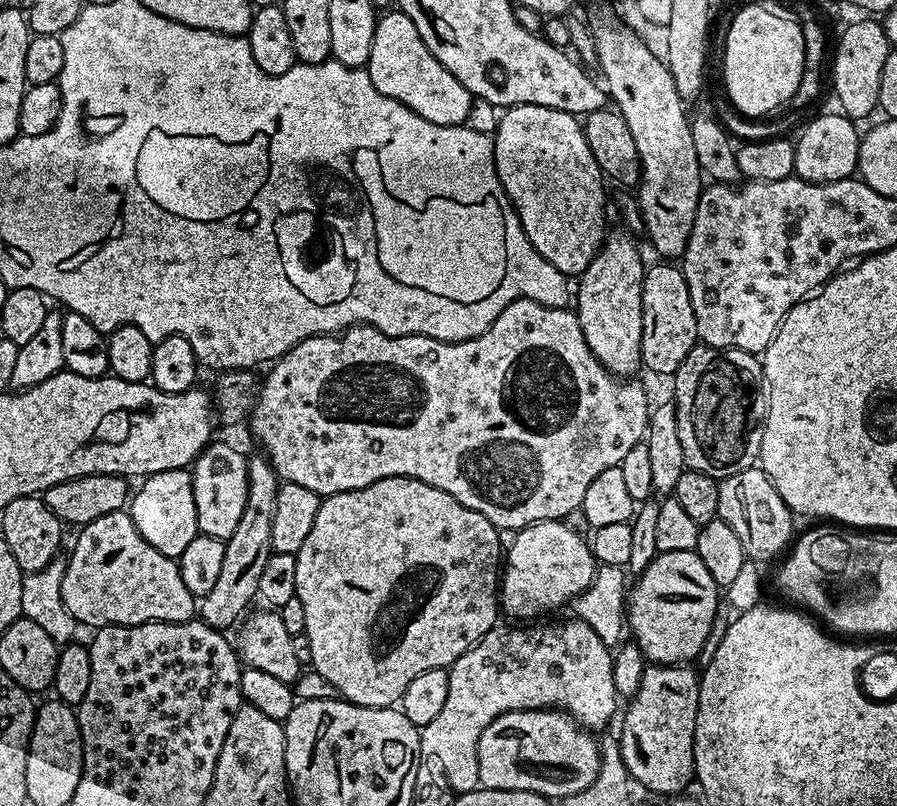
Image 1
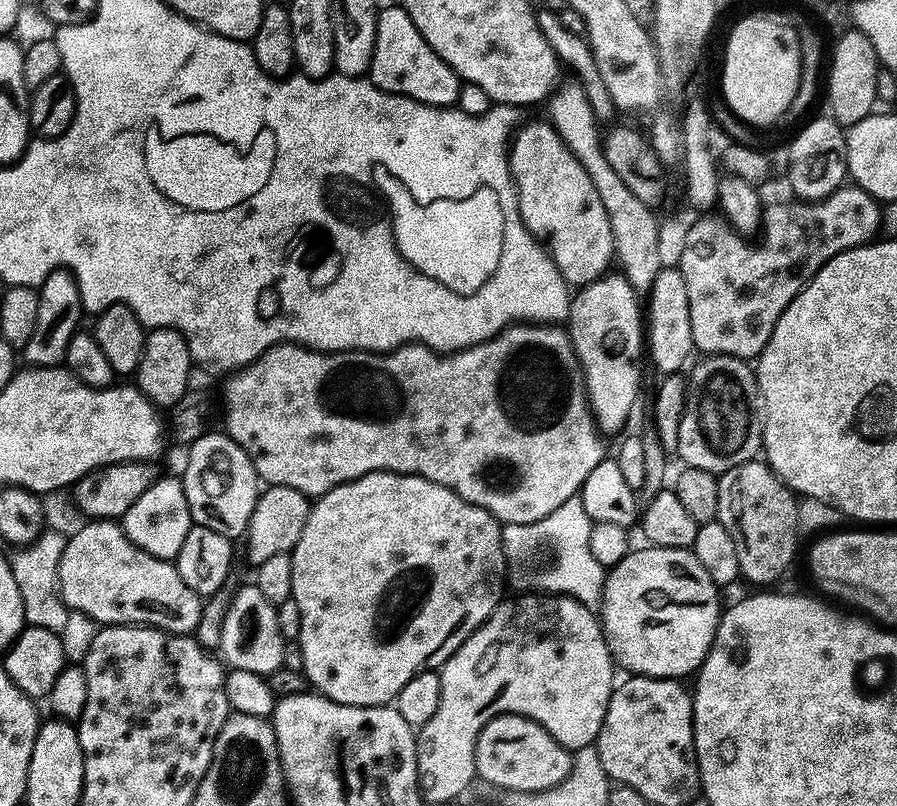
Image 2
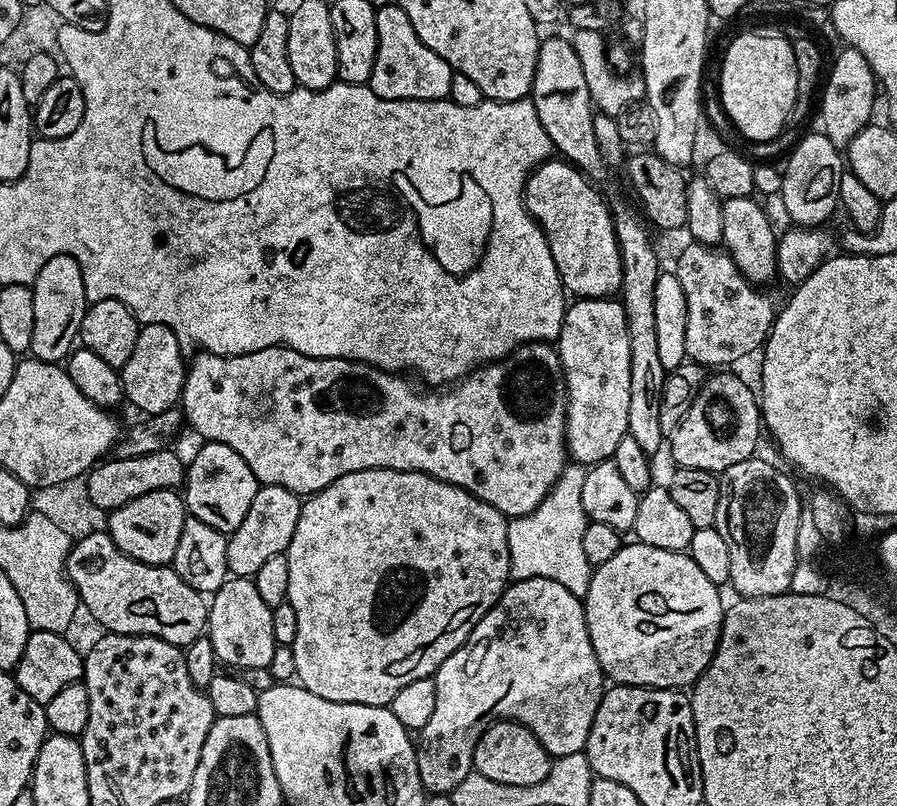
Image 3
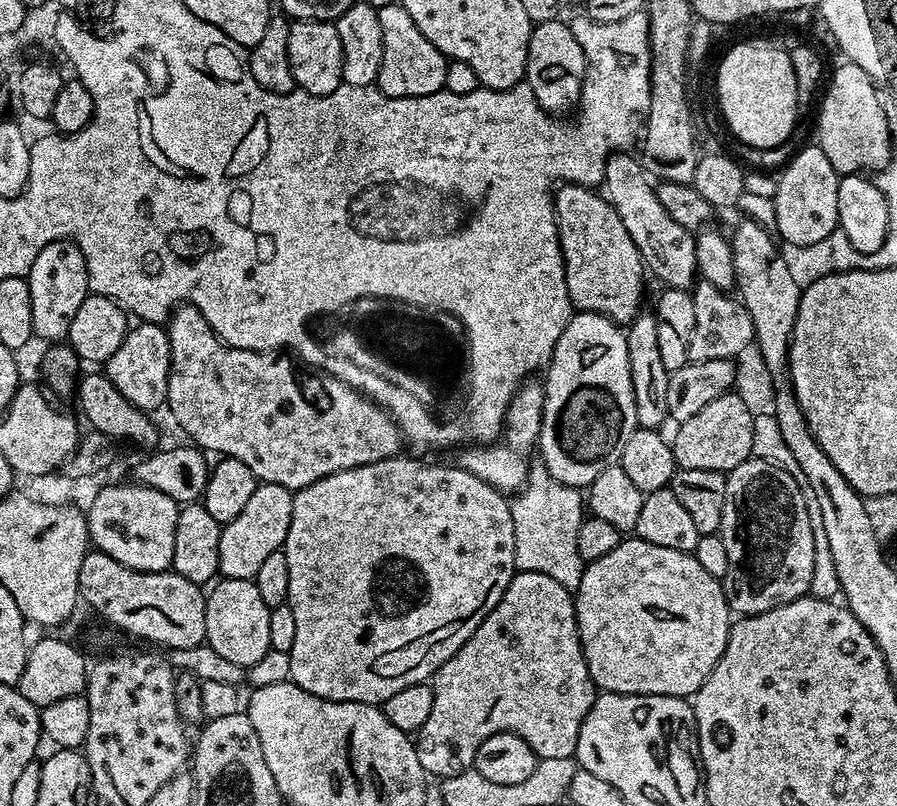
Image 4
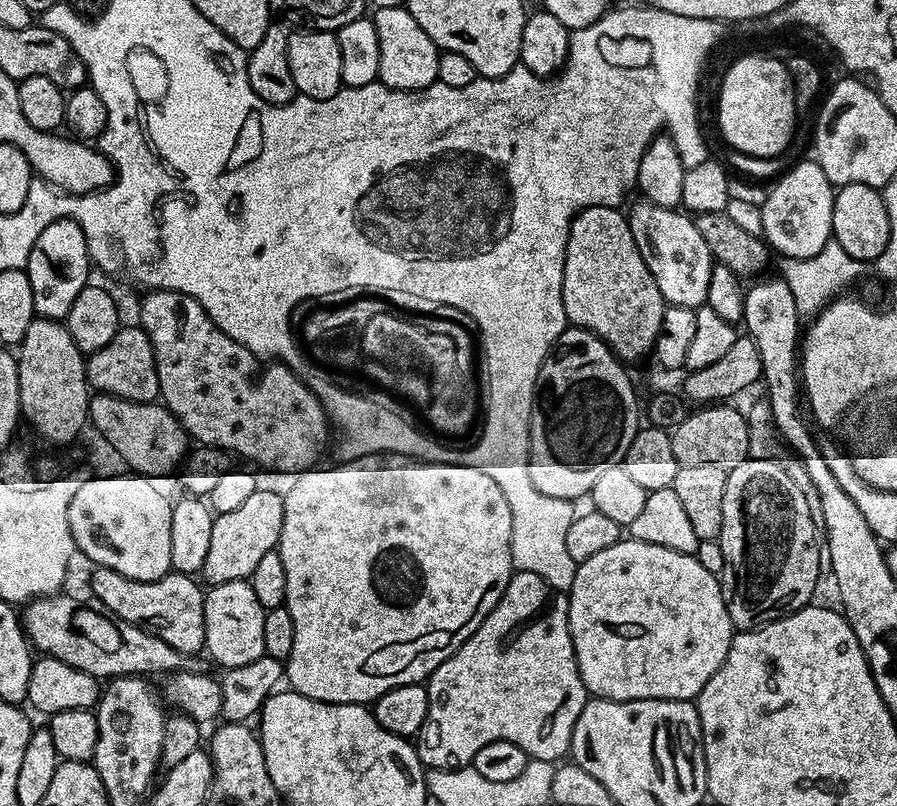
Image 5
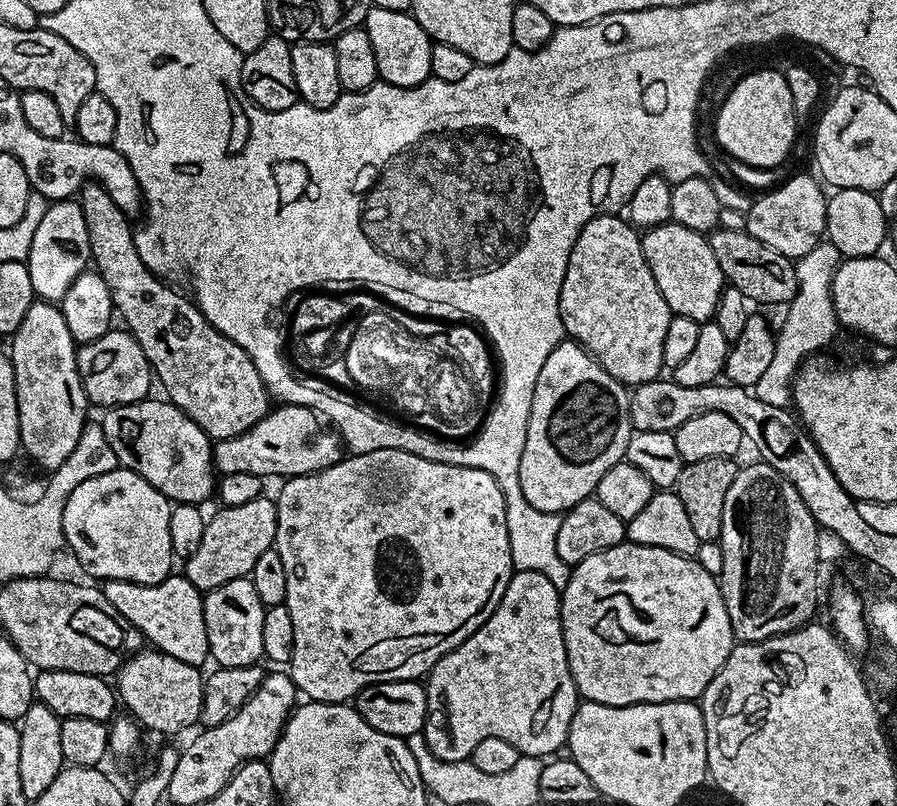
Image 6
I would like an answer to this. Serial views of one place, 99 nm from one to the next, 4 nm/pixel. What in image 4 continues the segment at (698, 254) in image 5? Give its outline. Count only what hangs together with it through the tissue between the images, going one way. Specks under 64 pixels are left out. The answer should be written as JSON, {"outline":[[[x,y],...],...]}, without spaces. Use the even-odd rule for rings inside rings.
{"outline":[[[631,151],[613,152],[608,157],[604,167],[602,192],[608,203],[614,206],[618,218],[622,218],[622,226],[626,226],[630,238],[634,238],[634,246],[638,246],[645,269],[651,275],[653,272],[661,280],[661,285],[669,288],[691,289],[698,280],[695,235],[689,229],[683,228],[678,222],[674,222],[674,218],[670,218],[670,214],[666,214],[666,206],[662,206],[662,202],[658,202],[658,194],[647,170]]]}

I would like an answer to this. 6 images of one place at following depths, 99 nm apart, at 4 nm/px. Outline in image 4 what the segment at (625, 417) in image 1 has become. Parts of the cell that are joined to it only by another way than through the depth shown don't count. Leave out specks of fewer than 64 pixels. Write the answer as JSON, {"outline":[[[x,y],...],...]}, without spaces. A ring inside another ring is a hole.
{"outline":[[[193,304],[179,305],[169,315],[166,327],[170,340],[170,362],[172,363],[170,366],[170,378],[168,379],[166,408],[167,411],[172,411],[172,416],[176,419],[177,426],[189,436],[187,439],[205,453],[213,454],[212,452],[217,452],[215,454],[217,457],[246,462],[246,466],[250,466],[250,470],[256,475],[257,481],[265,484],[277,484],[289,490],[305,488],[335,472],[350,470],[358,466],[366,466],[379,460],[389,460],[392,456],[401,455],[402,448],[400,448],[400,444],[402,445],[402,433],[400,425],[392,419],[391,415],[381,405],[376,403],[371,395],[365,394],[353,388],[352,385],[344,383],[337,376],[320,375],[312,370],[299,372],[296,369],[297,361],[291,355],[281,354],[276,350],[255,352],[245,348],[229,348],[216,335],[216,331],[212,329],[210,322],[206,322],[206,318],[202,318],[202,314]],[[525,382],[517,388],[516,393],[512,395],[512,400],[508,404],[508,415],[504,418],[505,429],[502,438],[487,446],[468,446],[458,460],[459,467],[465,468],[470,474],[474,474],[478,478],[482,478],[482,482],[486,482],[490,486],[494,486],[500,492],[505,494],[515,494],[528,483],[530,469],[528,469],[528,460],[524,455],[528,451],[537,447],[540,438],[540,415],[542,414],[542,406],[544,405],[544,386],[543,383]]]}

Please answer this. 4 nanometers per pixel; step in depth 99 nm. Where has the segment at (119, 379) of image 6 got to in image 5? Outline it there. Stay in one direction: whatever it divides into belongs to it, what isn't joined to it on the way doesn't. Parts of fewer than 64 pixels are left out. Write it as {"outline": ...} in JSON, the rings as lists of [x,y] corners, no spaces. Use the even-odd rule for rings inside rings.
{"outline":[[[139,326],[121,327],[119,332],[102,346],[102,350],[91,353],[86,360],[88,383],[97,393],[117,396],[123,400],[133,400],[135,404],[155,401],[160,394],[158,370],[154,362],[154,350],[150,338]]]}

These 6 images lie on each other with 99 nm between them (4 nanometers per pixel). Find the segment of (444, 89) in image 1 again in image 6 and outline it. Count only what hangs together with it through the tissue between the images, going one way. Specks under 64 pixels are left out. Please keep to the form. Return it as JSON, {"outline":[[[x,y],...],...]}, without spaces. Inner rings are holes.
{"outline":[[[373,6],[368,9],[362,26],[366,34],[370,34],[374,58],[378,58],[378,77],[383,83],[413,88],[432,76],[430,58],[433,41],[411,11],[382,10]]]}

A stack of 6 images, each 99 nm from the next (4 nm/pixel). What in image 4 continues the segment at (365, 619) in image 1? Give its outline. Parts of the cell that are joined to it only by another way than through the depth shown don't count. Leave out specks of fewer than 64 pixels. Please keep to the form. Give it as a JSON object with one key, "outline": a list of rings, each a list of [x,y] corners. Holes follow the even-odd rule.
{"outline":[[[407,454],[392,456],[389,460],[379,460],[366,466],[358,466],[350,470],[335,472],[318,482],[314,482],[310,486],[299,489],[292,497],[290,530],[286,534],[286,542],[282,550],[286,554],[286,566],[290,566],[288,605],[290,606],[290,610],[294,610],[294,619],[296,625],[298,625],[298,634],[294,637],[294,646],[287,653],[290,658],[291,683],[297,684],[302,690],[306,690],[323,700],[349,700],[350,702],[358,702],[359,704],[375,704],[377,706],[383,705],[384,700],[390,698],[390,694],[398,694],[398,690],[402,690],[406,686],[423,684],[429,678],[435,676],[437,670],[472,637],[474,630],[478,630],[478,626],[486,618],[486,614],[490,614],[490,610],[494,610],[494,606],[498,606],[498,602],[502,598],[506,586],[510,586],[513,576],[518,571],[516,567],[516,551],[514,550],[514,518],[512,517],[512,506],[509,497],[494,486],[482,482],[482,478],[470,474],[465,468],[459,466],[447,468],[444,464],[423,464],[420,460],[411,460]]]}

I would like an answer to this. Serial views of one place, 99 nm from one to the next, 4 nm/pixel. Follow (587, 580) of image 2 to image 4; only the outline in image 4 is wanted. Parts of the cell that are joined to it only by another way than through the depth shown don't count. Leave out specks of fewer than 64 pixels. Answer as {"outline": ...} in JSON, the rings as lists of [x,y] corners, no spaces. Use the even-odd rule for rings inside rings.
{"outline":[[[537,472],[537,476],[529,475],[528,483],[511,501],[516,567],[521,572],[550,574],[554,582],[575,590],[582,582],[586,563],[578,554],[578,526],[586,519],[586,500],[581,489],[565,488],[550,473]]]}

